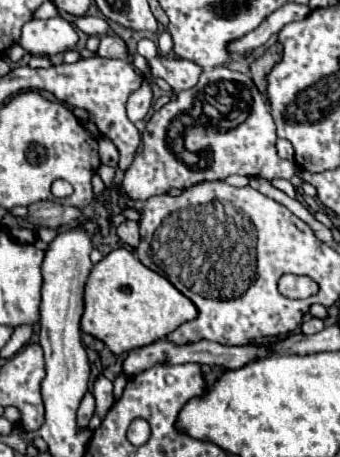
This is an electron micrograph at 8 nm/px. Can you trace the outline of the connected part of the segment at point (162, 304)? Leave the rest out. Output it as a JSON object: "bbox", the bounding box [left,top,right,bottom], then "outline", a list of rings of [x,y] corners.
{"bbox":[81,248,197,354],"outline":[[[117,248],[95,264],[89,274],[81,330],[99,338],[113,354],[123,354],[165,338],[169,332],[177,330],[183,322],[189,322],[195,316],[197,308],[193,308],[189,298],[181,296],[169,280],[143,266],[127,248]]]}

